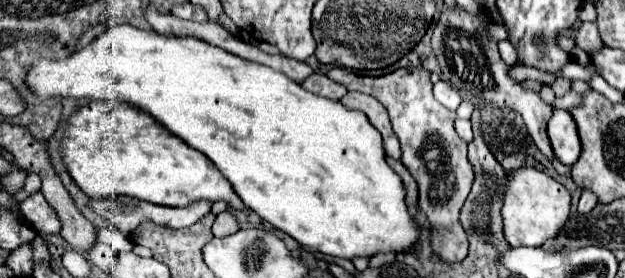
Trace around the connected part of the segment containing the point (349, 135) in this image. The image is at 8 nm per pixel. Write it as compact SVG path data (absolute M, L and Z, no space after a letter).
M116 25L68 59L38 59L28 71L26 83L40 99L116 99L144 109L190 147L200 149L232 183L246 207L274 229L294 237L302 247L352 261L354 257L374 257L386 251L408 251L418 241L420 225L408 213L402 179L386 163L382 135L368 117L362 111L344 107L340 101L304 91L302 85L264 65L240 59L198 39L166 37L132 25Z

